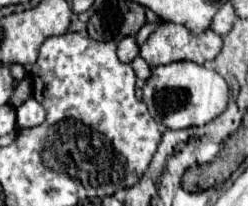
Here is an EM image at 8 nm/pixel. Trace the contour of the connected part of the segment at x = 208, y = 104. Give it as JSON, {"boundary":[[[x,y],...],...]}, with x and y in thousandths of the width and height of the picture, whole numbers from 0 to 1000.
{"boundary":[[[706,296],[617,335],[609,374],[585,393],[577,422],[577,490],[601,529],[601,558],[673,626],[714,636],[762,617],[819,617],[891,549],[907,549],[923,500],[923,413],[875,345],[827,316],[794,316],[770,296]]]}

